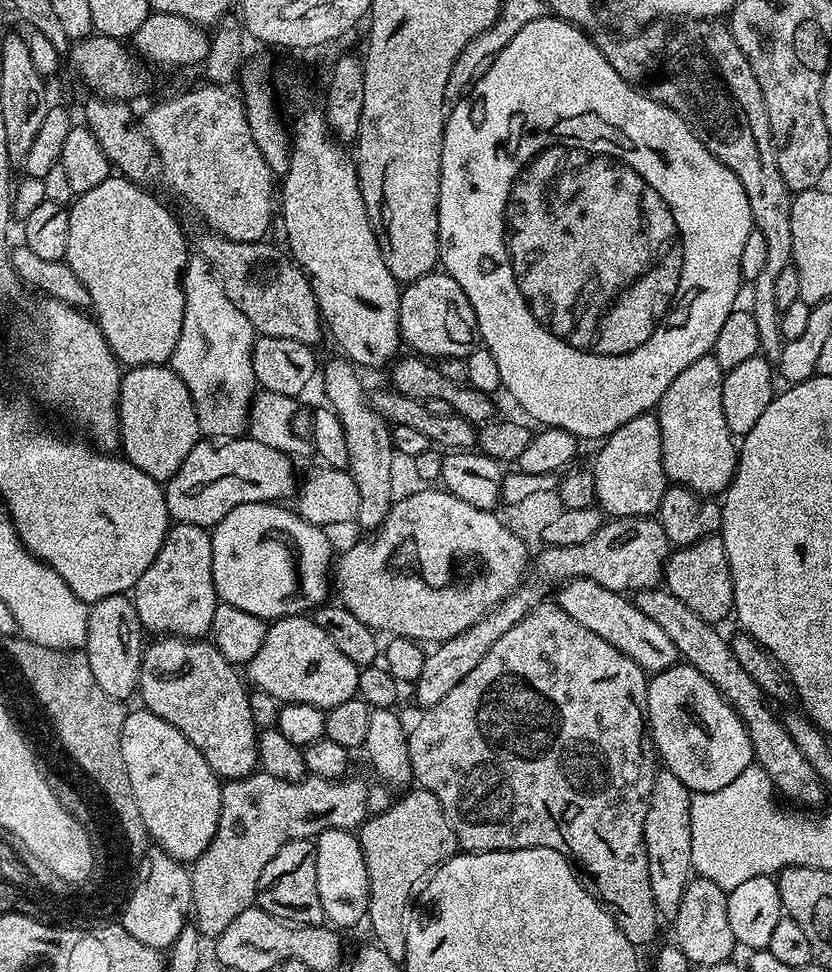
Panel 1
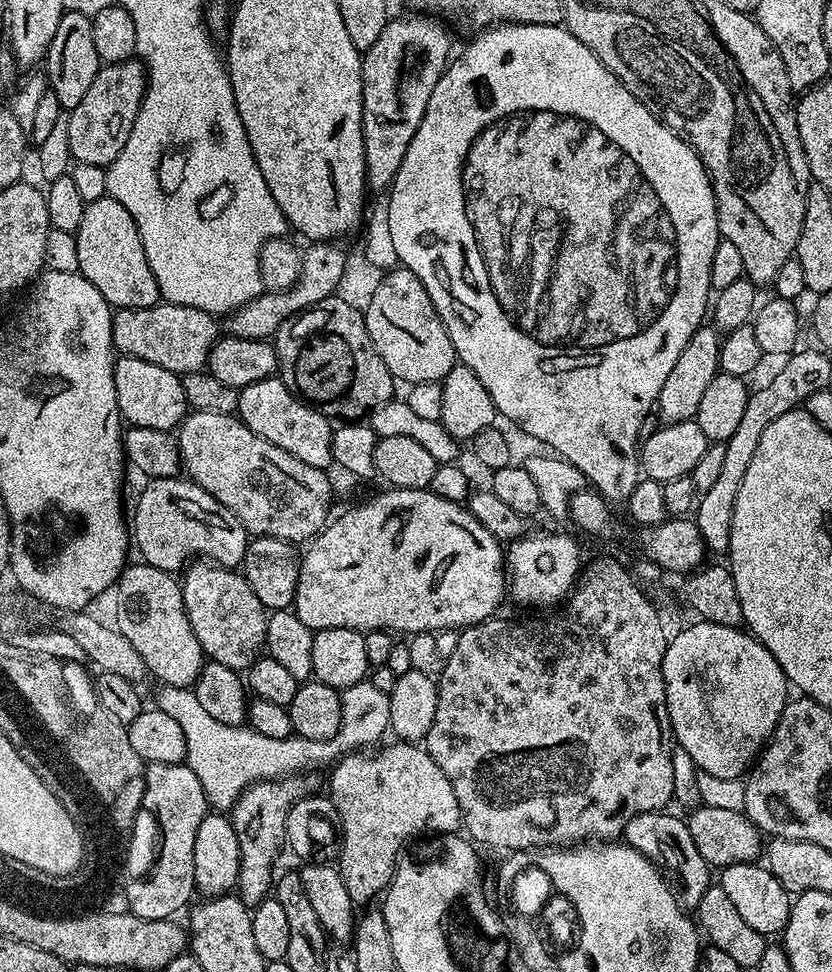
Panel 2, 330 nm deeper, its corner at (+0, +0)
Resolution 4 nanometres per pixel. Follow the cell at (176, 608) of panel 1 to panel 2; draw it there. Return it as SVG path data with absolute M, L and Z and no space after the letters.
M174 476L149 479L145 484L148 485L136 500L136 513L130 516L130 536L143 563L173 574L197 558L233 570L243 565L250 539L246 526L242 526L233 512L206 494L202 486L190 479Z

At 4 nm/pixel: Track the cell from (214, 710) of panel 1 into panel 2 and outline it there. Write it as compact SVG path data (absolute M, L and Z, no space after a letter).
M143 562L129 563L121 572L119 580L114 585L116 592L116 620L114 626L138 650L142 662L146 662L149 673L160 679L161 685L170 688L187 688L195 685L203 670L206 657L198 638L194 638L194 630L190 626L190 618L186 618L184 605L184 589L181 581L173 573L163 572L154 566Z

